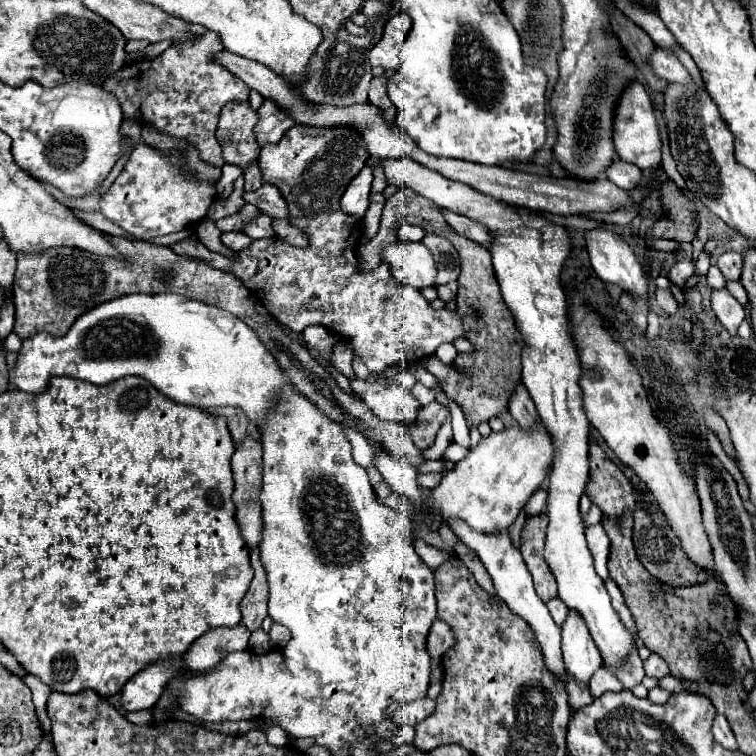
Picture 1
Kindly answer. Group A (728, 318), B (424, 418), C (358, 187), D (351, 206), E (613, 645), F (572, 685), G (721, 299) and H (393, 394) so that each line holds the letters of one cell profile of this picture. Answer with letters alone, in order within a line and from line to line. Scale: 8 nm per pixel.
A G
B
C D
E
F
H

